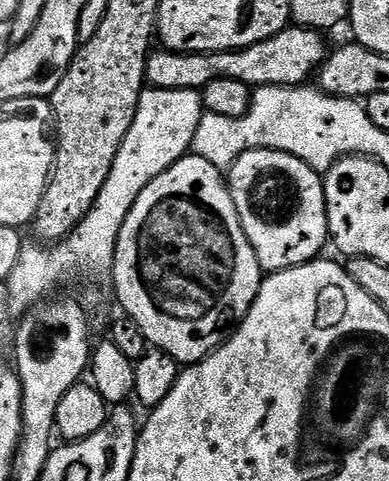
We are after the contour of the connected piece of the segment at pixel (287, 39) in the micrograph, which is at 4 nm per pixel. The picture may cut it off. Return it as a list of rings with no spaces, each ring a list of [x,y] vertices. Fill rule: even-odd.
[[[289,28],[270,40],[255,42],[245,50],[219,54],[175,54],[163,48],[149,53],[144,76],[149,87],[157,90],[199,90],[219,78],[233,78],[253,88],[258,86],[299,86],[317,73],[326,57],[324,42],[315,30]]]

